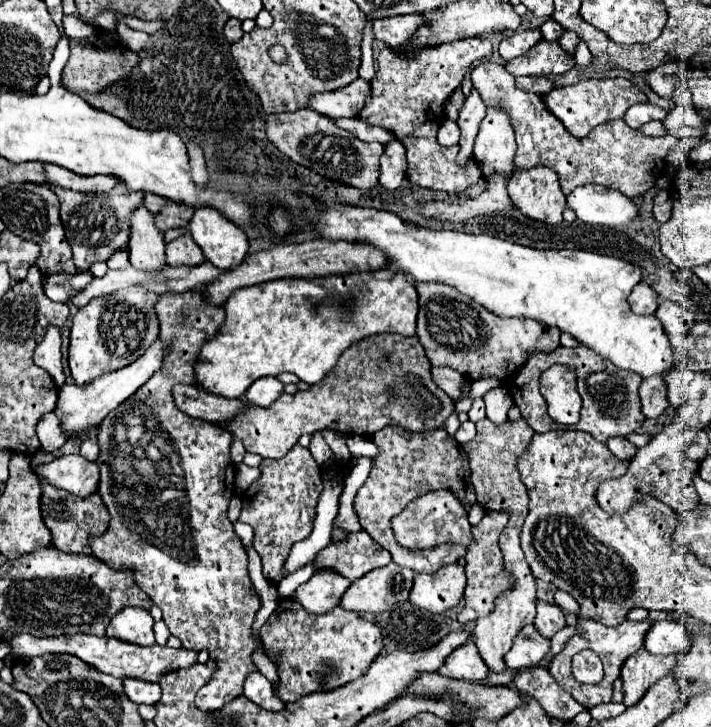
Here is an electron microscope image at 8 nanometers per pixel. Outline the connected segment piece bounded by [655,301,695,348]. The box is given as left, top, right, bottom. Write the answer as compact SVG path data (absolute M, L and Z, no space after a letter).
M663 301L655 315L663 323L665 333L675 348L681 344L687 331L695 325L693 313L683 309L683 307L677 307L677 303L673 303L673 301Z

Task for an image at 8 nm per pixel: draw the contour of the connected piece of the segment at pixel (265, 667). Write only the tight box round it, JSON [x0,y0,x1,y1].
[252,648,279,685]

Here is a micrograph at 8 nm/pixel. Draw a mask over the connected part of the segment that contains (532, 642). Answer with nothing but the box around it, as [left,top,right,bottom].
[505,625,551,669]

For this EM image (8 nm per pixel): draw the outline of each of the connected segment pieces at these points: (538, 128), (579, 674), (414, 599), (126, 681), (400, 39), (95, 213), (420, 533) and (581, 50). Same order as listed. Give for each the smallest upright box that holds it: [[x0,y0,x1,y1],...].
[[471,61,677,197],[573,651,603,683],[409,563,465,613],[123,677,161,705],[373,15,429,49],[53,185,143,271],[391,489,475,549],[575,41,593,67]]

